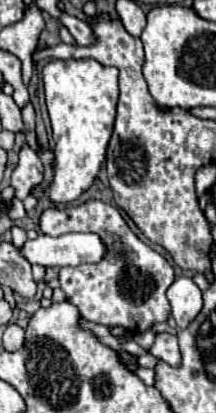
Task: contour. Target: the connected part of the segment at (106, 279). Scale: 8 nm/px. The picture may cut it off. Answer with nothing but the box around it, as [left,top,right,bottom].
[41,201,175,333]

